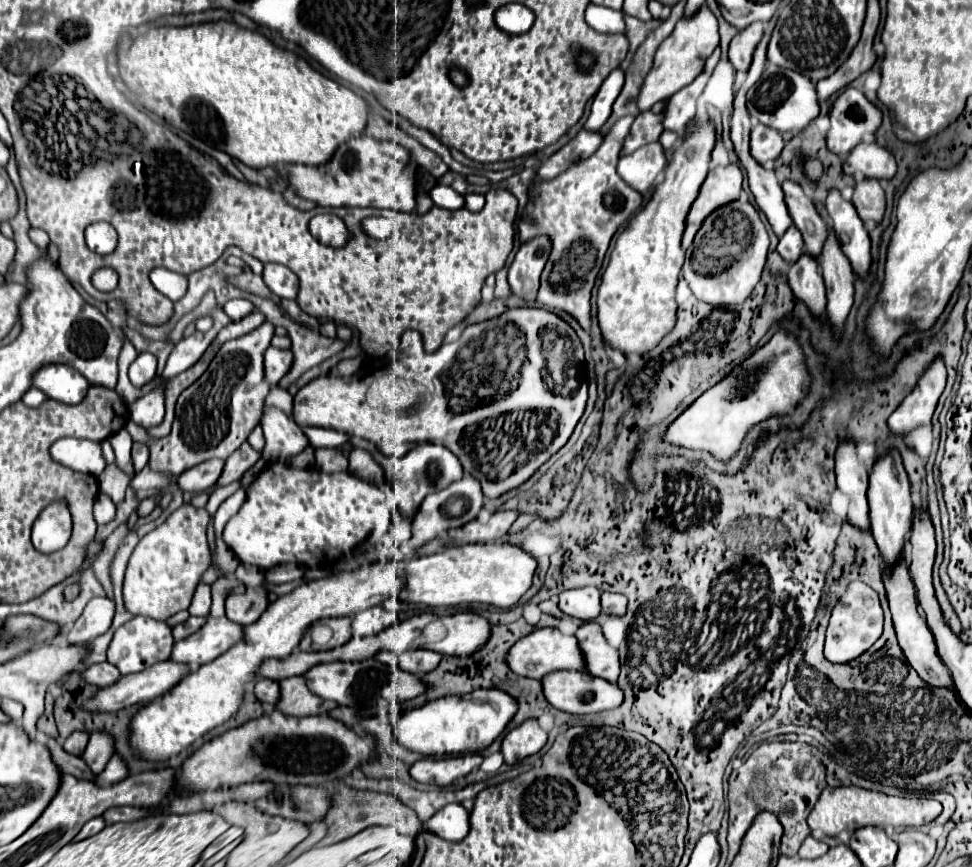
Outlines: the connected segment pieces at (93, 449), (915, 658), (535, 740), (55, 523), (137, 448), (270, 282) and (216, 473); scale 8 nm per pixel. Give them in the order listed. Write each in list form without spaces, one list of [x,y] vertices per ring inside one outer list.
[[[63,438],[51,446],[51,458],[71,470],[99,476],[105,470],[101,444],[83,438]]]
[[[901,560],[895,568],[885,570],[883,572],[883,582],[885,582],[885,588],[887,588],[889,608],[891,608],[891,614],[893,614],[893,624],[895,624],[895,632],[897,632],[897,638],[899,638],[899,646],[901,646],[905,658],[917,670],[917,674],[921,676],[921,680],[927,680],[927,684],[935,684],[939,688],[951,688],[955,692],[953,680],[949,676],[949,670],[943,664],[943,660],[939,658],[939,654],[937,654],[937,644],[933,640],[933,634],[927,628],[925,620],[917,612],[915,592],[913,592],[913,584],[909,580],[907,564]]]
[[[525,720],[519,728],[511,730],[501,744],[501,754],[505,764],[521,762],[533,754],[537,754],[547,742],[547,732],[541,730],[537,720]]]
[[[55,500],[43,508],[41,516],[33,524],[33,546],[39,552],[51,554],[55,548],[63,548],[71,538],[71,512],[67,502]]]
[[[133,442],[133,464],[135,464],[135,472],[143,470],[147,462],[149,462],[149,448],[145,444]]]
[[[265,264],[263,280],[273,290],[273,294],[277,294],[279,298],[297,298],[299,280],[287,266]]]
[[[207,460],[207,464],[197,464],[195,468],[189,468],[187,472],[183,472],[177,478],[177,484],[183,492],[187,492],[187,490],[191,490],[191,492],[209,490],[211,486],[217,484],[223,466],[225,466],[223,460]]]

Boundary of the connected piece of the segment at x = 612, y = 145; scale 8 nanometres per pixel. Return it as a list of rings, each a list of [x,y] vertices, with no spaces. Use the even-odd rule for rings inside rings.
[[[623,116],[605,134],[603,144],[587,160],[579,160],[553,180],[535,178],[529,186],[529,202],[518,224],[521,242],[539,234],[547,234],[553,240],[553,252],[541,276],[539,302],[551,312],[573,314],[583,328],[591,326],[591,290],[603,264],[603,256],[609,242],[623,222],[627,222],[641,206],[639,192],[629,188],[617,174],[619,152],[623,140],[629,134],[633,118]]]

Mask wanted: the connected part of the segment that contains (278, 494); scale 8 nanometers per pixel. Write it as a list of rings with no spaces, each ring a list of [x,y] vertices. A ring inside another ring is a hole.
[[[273,462],[249,486],[247,500],[243,502],[239,512],[225,524],[223,540],[241,562],[259,566],[263,570],[289,562],[317,566],[333,562],[349,550],[361,546],[373,532],[375,522],[383,510],[385,494],[349,472],[325,474],[321,470],[295,470],[283,462]]]

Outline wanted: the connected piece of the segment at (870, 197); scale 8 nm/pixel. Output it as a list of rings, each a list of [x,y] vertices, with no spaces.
[[[861,180],[855,184],[853,192],[853,206],[859,212],[859,218],[863,222],[881,222],[885,214],[885,194],[877,180]]]

